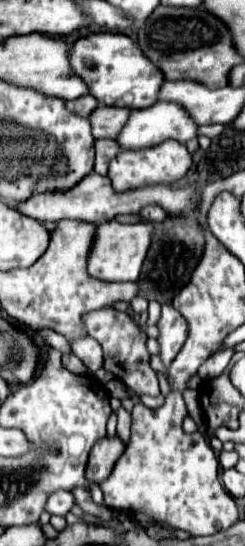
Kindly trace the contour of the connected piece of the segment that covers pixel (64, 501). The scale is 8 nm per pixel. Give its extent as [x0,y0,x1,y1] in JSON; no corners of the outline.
[46,490,74,516]

